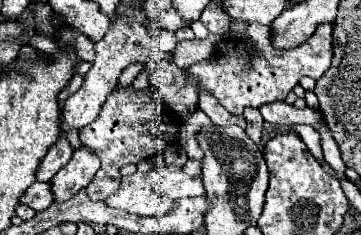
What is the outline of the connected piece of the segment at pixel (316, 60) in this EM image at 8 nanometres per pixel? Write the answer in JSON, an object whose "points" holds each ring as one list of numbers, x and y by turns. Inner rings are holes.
{"points":[[252,23,247,26,244,35,226,35,218,45,216,59,192,65,186,81,196,87,202,85,210,89,224,109,228,109,232,115,242,115,246,107,258,109,266,103,284,101,302,77,320,79,330,69,332,47,332,23,320,23,312,39,292,49,276,49,272,45,272,26]]}

